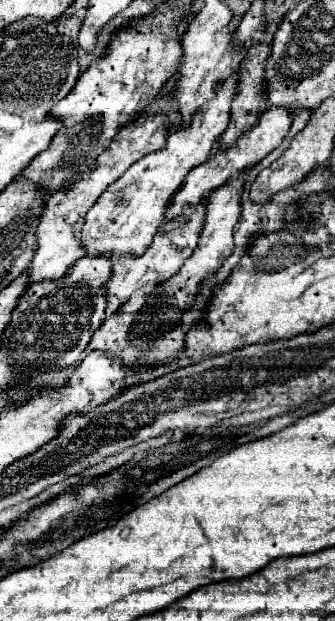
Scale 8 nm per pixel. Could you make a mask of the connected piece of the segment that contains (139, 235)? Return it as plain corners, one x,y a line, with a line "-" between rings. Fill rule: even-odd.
234,72
228,80
224,80
224,88
216,92
216,100
210,100
208,104
204,104
204,108
200,108
200,112
196,112
196,120
192,120
192,126
168,134
168,144
162,150
152,152
132,164
124,172
124,176
120,176
104,190
104,194
88,210
82,228
82,246
88,256
94,258
104,254
118,254
138,258
146,252
160,228
160,220
164,218
168,200
172,200
172,196
180,190
184,176
194,166
206,162
212,156
220,132
224,132
224,128
228,126
230,100
238,90
236,82
238,74

